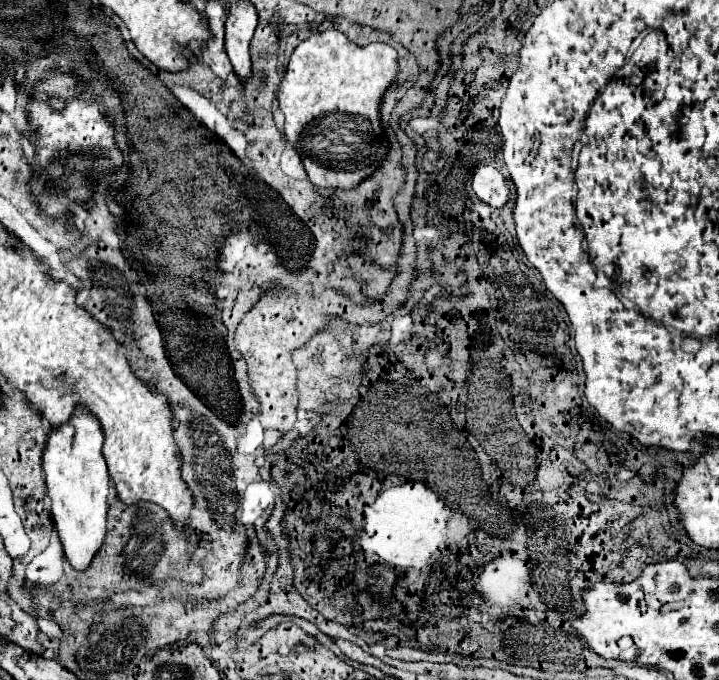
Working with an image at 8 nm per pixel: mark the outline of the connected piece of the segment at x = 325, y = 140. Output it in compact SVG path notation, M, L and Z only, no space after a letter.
M325 30L303 40L287 66L277 90L279 110L285 116L285 138L299 152L305 172L315 188L353 190L373 176L389 152L389 138L381 126L381 104L389 86L397 80L399 56L389 44L357 46L339 30Z

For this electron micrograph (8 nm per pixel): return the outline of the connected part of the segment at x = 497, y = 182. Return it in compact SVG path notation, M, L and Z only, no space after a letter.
M481 164L473 172L473 190L479 200L493 208L503 208L509 202L509 184L503 174L487 164Z

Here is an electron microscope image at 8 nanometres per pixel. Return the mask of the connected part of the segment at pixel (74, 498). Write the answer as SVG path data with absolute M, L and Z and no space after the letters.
M79 408L67 426L51 432L43 452L43 472L47 496L51 500L51 516L59 532L65 558L77 572L85 572L91 566L107 534L109 474L101 446L103 432L99 420L95 420L85 408Z

